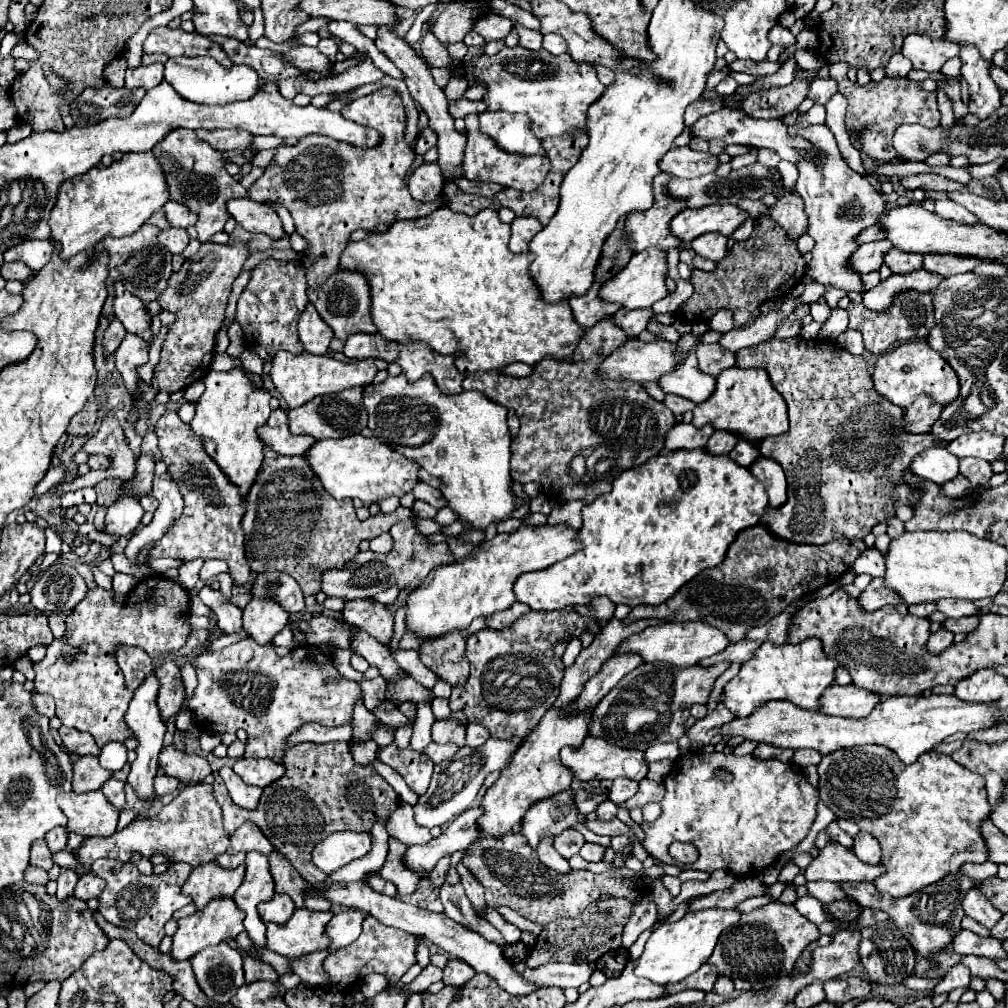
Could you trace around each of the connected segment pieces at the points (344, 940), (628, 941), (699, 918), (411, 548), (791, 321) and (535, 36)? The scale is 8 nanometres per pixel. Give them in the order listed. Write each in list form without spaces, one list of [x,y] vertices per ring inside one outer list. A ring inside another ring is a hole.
[[[354,909],[336,913],[324,927],[324,935],[328,935],[328,939],[330,939],[328,953],[340,951],[346,945],[354,943],[358,939],[358,935],[362,933],[362,921],[364,921],[364,913],[354,911]]]
[[[638,901],[636,907],[634,907],[634,913],[632,913],[632,919],[626,923],[624,927],[624,933],[622,933],[622,947],[630,947],[638,935],[646,929],[650,929],[654,923],[658,921],[656,917],[656,905],[650,901]]]
[[[702,909],[702,911],[686,913],[676,923],[666,923],[666,925],[652,929],[652,935],[646,941],[644,953],[638,959],[630,959],[630,963],[634,965],[634,973],[638,977],[646,977],[658,985],[678,983],[678,981],[686,979],[688,975],[698,971],[708,961],[720,933],[726,927],[734,925],[738,919],[740,919],[740,913],[732,911],[732,909],[728,909],[728,911],[724,911],[724,909]]]
[[[410,519],[392,525],[390,533],[392,533],[392,539],[394,539],[394,547],[392,547],[390,553],[382,555],[382,553],[374,553],[374,551],[360,551],[342,569],[324,571],[324,575],[322,575],[322,591],[328,597],[340,597],[344,601],[368,599],[368,597],[374,597],[376,593],[392,587],[394,583],[400,589],[404,589],[406,585],[418,587],[422,583],[422,579],[430,573],[432,567],[454,561],[454,557],[452,557],[452,553],[450,553],[446,543],[428,545],[426,537],[416,531],[416,527],[414,527],[414,523]]]
[[[798,305],[796,311],[792,311],[792,315],[788,315],[788,319],[784,319],[784,323],[780,323],[780,327],[776,329],[776,335],[772,335],[772,339],[790,339],[796,337],[800,333],[800,319],[808,313],[808,305]]]
[[[514,23],[514,29],[520,35],[520,47],[526,47],[530,51],[538,51],[542,47],[542,33],[540,31],[530,31],[522,27],[520,23]]]

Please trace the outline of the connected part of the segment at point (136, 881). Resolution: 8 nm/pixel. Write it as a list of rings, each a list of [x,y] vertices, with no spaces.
[[[98,859],[92,865],[92,873],[106,881],[104,891],[98,897],[98,913],[112,925],[134,931],[144,943],[156,947],[164,937],[164,925],[174,911],[192,903],[190,897],[182,895],[180,889],[186,883],[192,867],[186,863],[170,863],[162,875],[142,875],[134,863],[116,863],[116,859]]]

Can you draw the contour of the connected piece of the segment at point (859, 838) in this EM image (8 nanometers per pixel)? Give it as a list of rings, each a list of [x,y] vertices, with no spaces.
[[[860,831],[860,833],[854,837],[852,851],[854,851],[854,853],[858,855],[858,859],[864,861],[864,863],[870,863],[870,865],[878,865],[878,863],[880,863],[880,855],[882,855],[880,845],[878,845],[878,841],[876,841],[872,835],[868,835],[868,833],[864,833],[864,831]]]

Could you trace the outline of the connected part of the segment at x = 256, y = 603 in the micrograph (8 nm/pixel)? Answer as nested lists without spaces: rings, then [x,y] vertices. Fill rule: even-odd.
[[[252,599],[244,607],[244,629],[256,643],[268,645],[288,625],[288,613],[272,599]]]

